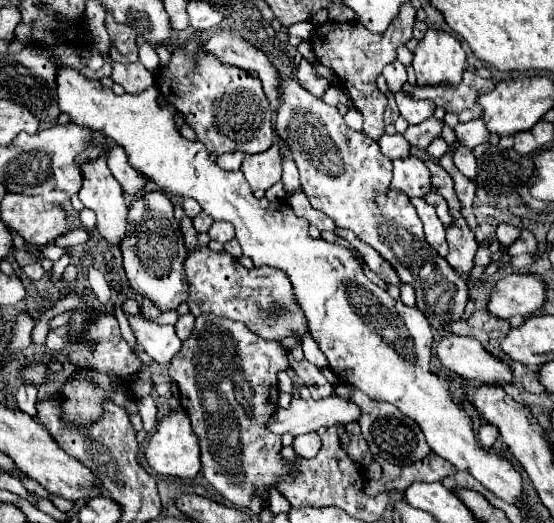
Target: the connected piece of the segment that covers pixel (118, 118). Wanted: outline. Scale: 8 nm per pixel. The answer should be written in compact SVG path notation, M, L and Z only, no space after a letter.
M57 66L57 104L59 110L71 116L71 122L77 122L79 126L93 128L97 132L105 132L109 140L115 144L123 146L129 154L129 164L133 168L141 170L145 176L149 176L153 182L157 182L165 192L171 196L181 196L181 198L195 198L203 212L213 216L213 220L225 220L235 226L237 240L243 248L243 254L253 260L253 264L259 266L271 266L279 268L289 276L289 282L293 286L293 296L299 308L303 310L307 322L309 322L309 332L313 340L317 342L319 350L325 354L329 368L343 380L359 390L363 390L371 400L377 402L389 402L397 406L405 416L415 420L421 428L421 432L427 438L427 444L435 454L441 458L449 460L455 464L457 470L467 470L473 478L477 478L487 490L491 490L495 496L519 504L521 502L521 474L507 462L505 458L487 452L479 446L473 434L471 418L465 416L463 408L459 408L451 400L449 386L443 378L431 374L429 370L429 360L431 360L431 344L433 344L433 334L427 318L419 312L419 308L409 308L401 300L395 300L383 290L381 286L373 284L359 262L353 258L351 250L327 242L327 240L313 240L309 236L309 226L307 220L301 220L295 216L295 212L289 208L285 202L269 202L267 198L257 200L243 176L241 170L227 172L217 168L215 162L209 160L209 152L205 152L205 146L201 142L189 142L185 140L179 130L175 128L173 122L173 112L175 108L167 104L165 108L157 106L157 88L151 86L145 92L133 96L133 94L123 94L115 96L111 88L103 88L99 80L85 78L79 70L71 66Z

